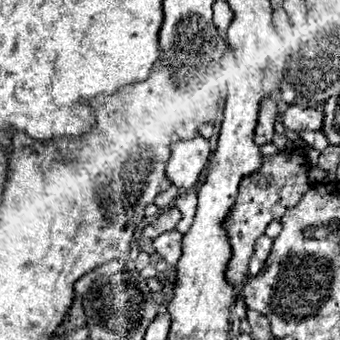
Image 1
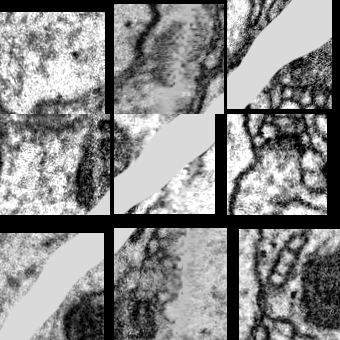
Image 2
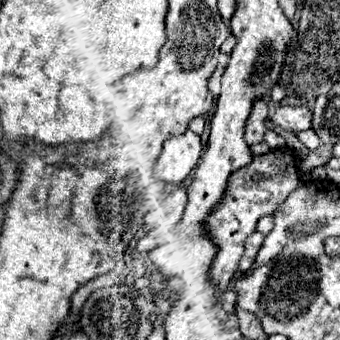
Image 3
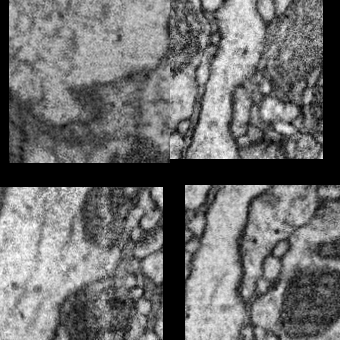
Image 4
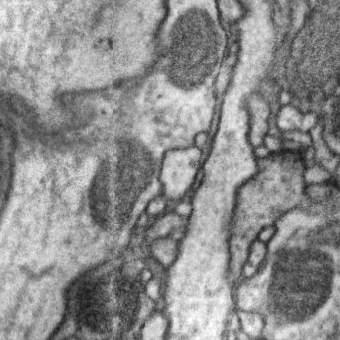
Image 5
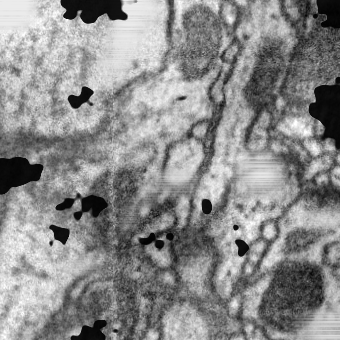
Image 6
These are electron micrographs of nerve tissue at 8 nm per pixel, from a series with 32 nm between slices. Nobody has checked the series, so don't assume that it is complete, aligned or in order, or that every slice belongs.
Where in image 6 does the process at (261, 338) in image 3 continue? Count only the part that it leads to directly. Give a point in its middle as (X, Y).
(255, 337)

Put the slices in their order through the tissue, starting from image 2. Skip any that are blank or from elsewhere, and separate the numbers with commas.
2, 5, 4, 1, 3, 6

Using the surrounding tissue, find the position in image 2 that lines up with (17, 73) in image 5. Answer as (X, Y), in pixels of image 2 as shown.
(0, 85)

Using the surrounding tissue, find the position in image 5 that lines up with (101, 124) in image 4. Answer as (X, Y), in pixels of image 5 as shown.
(92, 132)

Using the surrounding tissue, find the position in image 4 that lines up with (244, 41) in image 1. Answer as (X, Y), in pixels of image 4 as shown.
(231, 23)

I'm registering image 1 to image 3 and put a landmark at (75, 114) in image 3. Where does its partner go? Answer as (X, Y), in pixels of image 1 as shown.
(66, 111)

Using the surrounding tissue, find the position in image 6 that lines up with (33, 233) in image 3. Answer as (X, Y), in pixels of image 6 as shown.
(30, 226)

